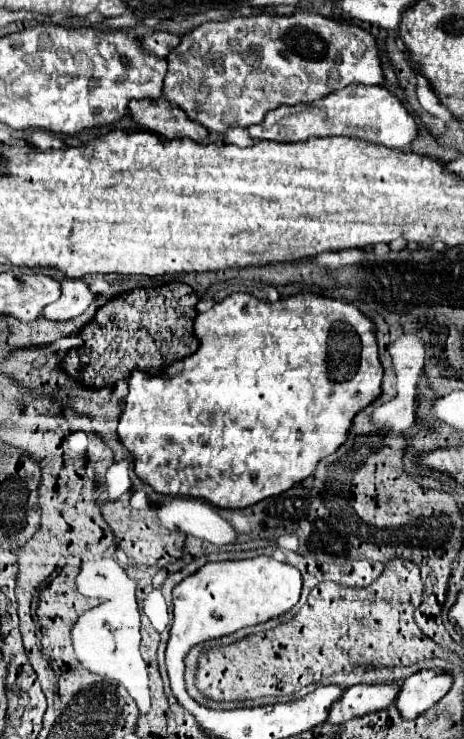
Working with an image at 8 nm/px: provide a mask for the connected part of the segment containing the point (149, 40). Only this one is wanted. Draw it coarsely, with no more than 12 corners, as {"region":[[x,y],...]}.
{"region":[[166,31],[142,39],[146,51],[168,57],[180,39]]}

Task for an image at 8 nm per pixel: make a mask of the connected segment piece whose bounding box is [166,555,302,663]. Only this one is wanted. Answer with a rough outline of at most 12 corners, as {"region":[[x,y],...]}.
{"region":[[262,555],[206,563],[174,589],[166,649],[282,615],[300,571]]}

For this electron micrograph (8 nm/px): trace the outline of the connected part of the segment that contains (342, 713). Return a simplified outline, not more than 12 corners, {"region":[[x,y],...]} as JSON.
{"region":[[400,681],[354,685],[330,709],[344,723],[386,709]]}

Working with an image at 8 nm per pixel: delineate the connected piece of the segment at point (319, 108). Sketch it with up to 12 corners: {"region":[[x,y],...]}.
{"region":[[382,85],[278,107],[260,141],[358,137],[406,149],[418,123]]}

